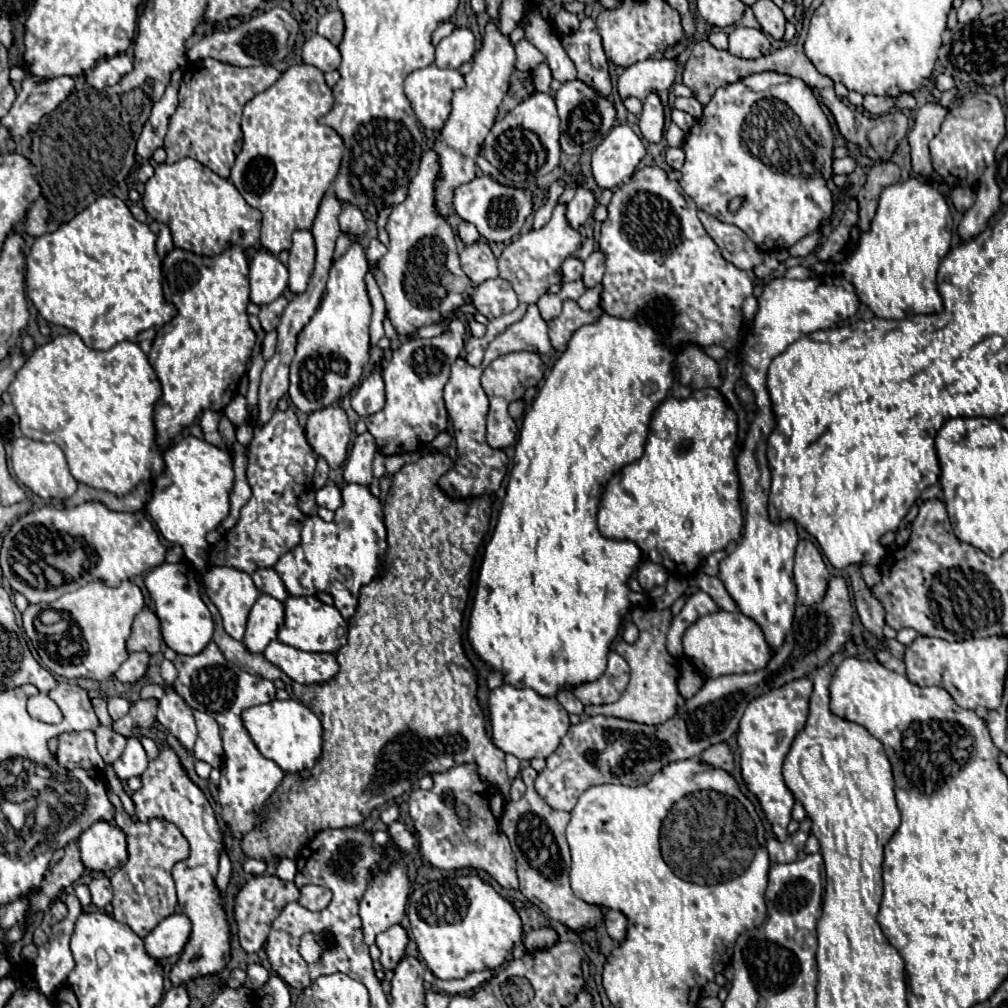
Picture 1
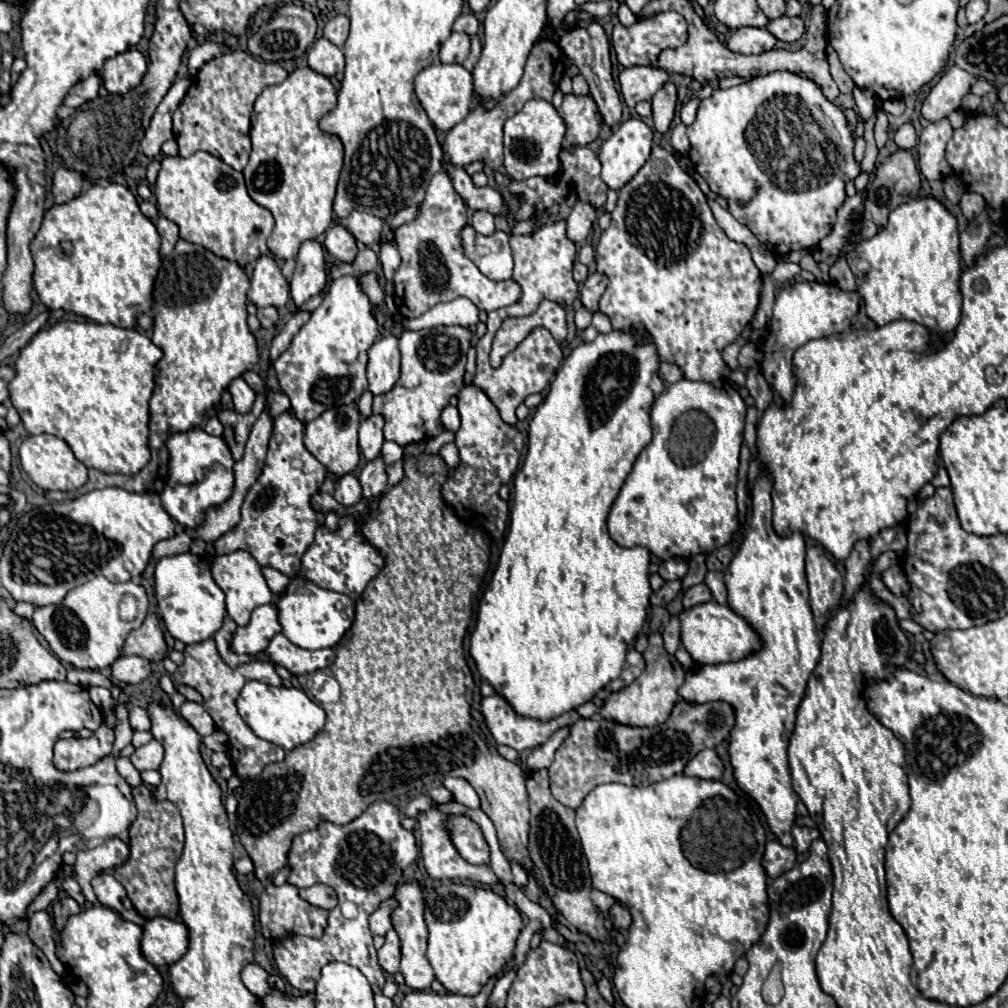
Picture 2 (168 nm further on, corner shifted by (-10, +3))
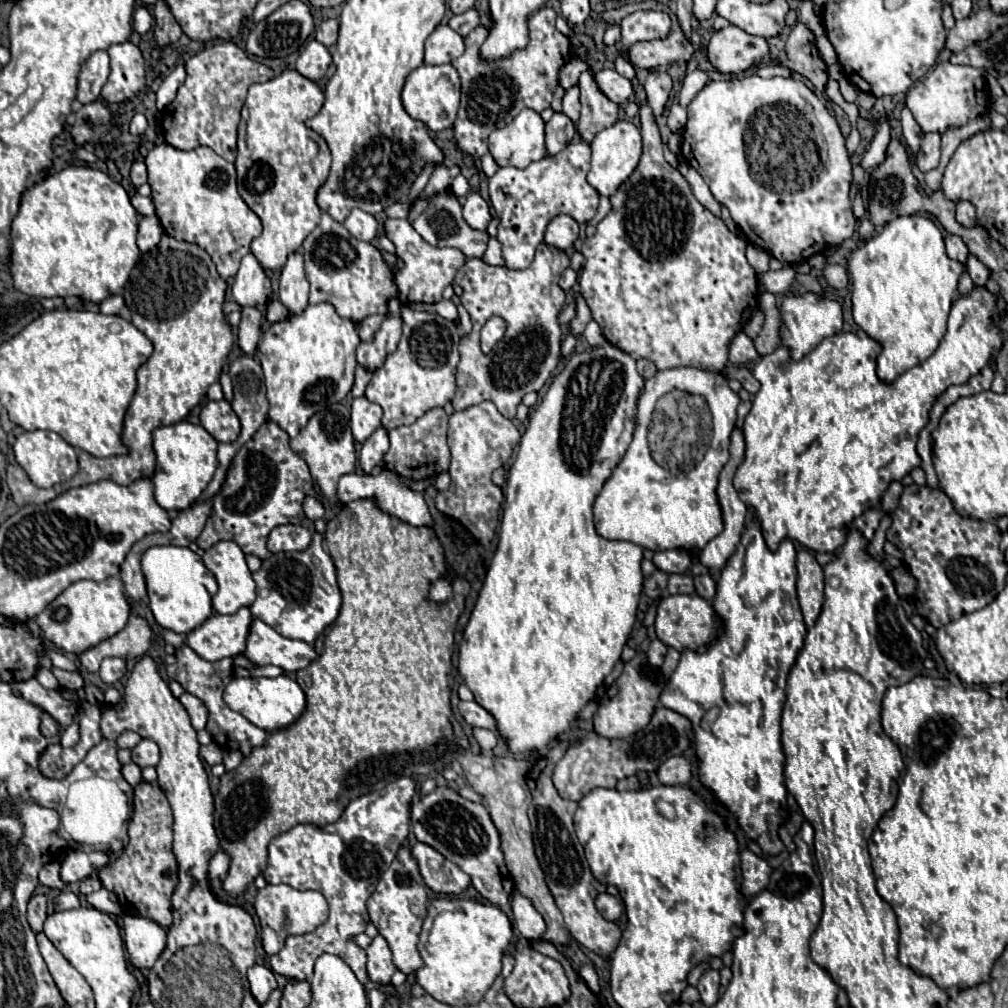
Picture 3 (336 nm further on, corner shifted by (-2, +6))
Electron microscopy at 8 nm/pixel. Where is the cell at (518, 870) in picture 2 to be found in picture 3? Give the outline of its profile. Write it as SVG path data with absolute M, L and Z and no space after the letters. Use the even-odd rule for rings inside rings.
M514 891L514 895L512 895L512 911L514 911L514 919L516 919L518 931L528 941L540 939L544 935L546 923L542 919L542 915L534 909L534 905L530 903L530 899L526 899L518 891Z

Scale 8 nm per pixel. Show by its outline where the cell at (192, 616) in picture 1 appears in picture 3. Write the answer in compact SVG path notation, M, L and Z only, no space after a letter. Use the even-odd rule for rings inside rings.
M176 545L150 547L142 555L142 571L148 587L150 609L162 627L184 635L200 627L212 615L212 591L216 579L192 549Z

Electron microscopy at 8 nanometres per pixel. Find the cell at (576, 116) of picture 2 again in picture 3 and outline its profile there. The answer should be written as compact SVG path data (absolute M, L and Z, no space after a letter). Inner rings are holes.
M554 113L554 117L546 123L546 155L560 153L576 135L574 123L564 113Z

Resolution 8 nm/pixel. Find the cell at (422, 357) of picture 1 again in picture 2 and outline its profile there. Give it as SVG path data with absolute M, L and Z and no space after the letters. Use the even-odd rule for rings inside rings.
M438 326L430 330L404 332L400 338L402 374L394 388L384 394L384 400L374 400L372 412L384 418L384 438L394 440L398 446L412 442L426 442L442 434L440 414L448 400L464 386L466 352L470 348L472 332L462 326Z

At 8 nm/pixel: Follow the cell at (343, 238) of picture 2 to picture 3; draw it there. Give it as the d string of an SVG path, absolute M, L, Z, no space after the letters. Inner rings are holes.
M322 213L316 229L302 243L302 255L306 265L306 279L310 283L310 303L330 303L344 319L362 323L368 315L386 313L388 301L398 297L392 267L384 261L380 249L372 243L358 241L346 227L334 221L328 213Z

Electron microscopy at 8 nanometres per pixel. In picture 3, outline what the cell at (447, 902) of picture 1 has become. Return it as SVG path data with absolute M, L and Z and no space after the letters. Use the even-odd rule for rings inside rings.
M440 895L428 903L418 951L424 967L416 969L418 985L446 1005L476 1005L502 971L502 955L512 939L512 925L500 907Z

